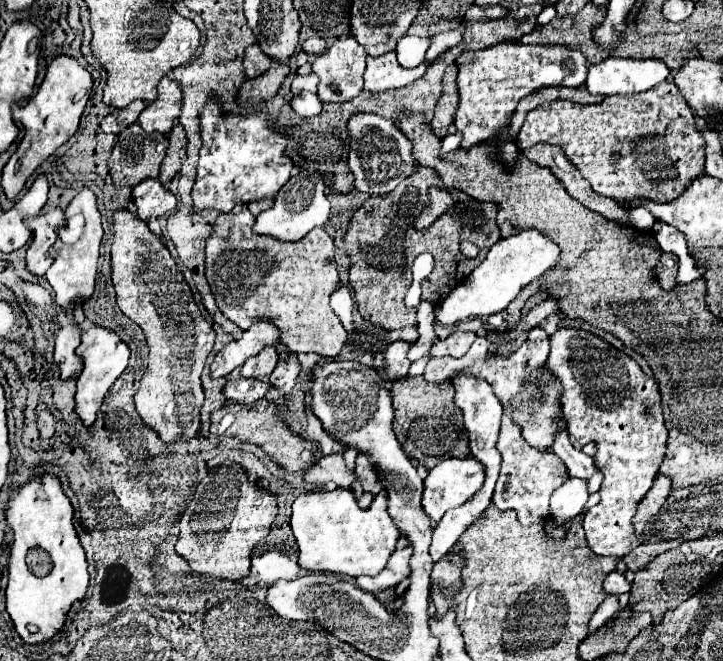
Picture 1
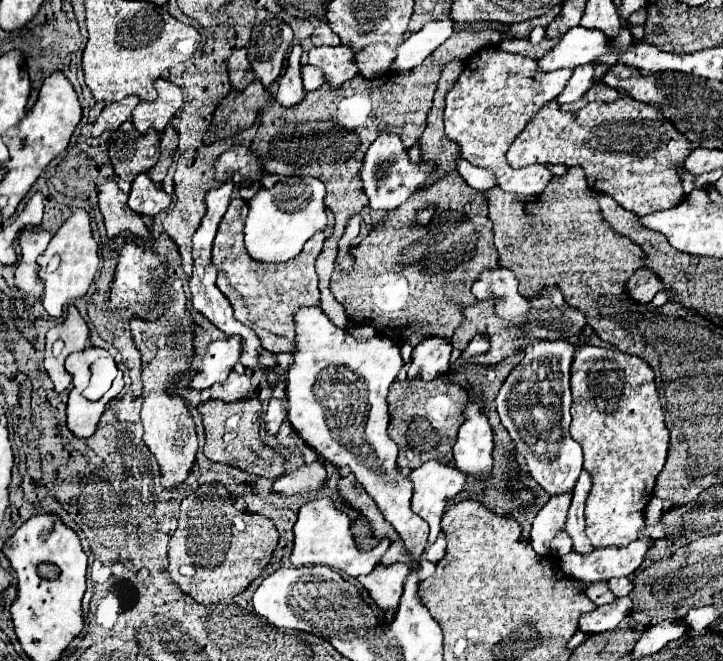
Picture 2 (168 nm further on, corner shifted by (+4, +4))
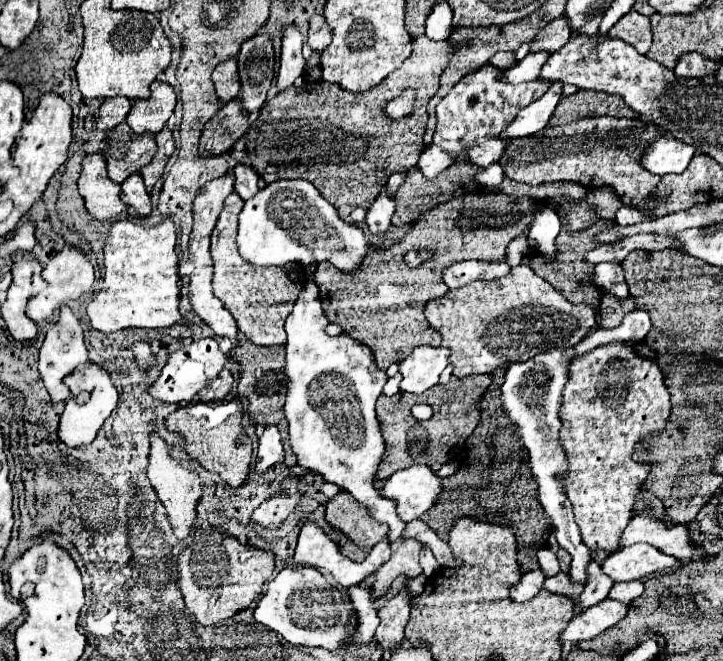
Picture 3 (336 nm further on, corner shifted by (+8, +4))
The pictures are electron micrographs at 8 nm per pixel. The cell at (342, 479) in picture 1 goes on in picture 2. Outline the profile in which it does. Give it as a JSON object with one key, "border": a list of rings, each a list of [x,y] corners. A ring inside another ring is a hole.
{"border":[[[317,460],[311,466],[303,464],[295,472],[287,472],[281,478],[277,478],[271,486],[271,492],[279,496],[295,496],[303,492],[313,492],[325,484],[325,478],[327,478],[325,464]]]}

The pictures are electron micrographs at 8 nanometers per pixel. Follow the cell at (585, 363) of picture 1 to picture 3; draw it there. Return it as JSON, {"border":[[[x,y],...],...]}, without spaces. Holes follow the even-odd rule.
{"border":[[[605,344],[579,358],[569,366],[569,382],[563,388],[561,406],[561,442],[569,456],[567,484],[565,492],[573,504],[575,522],[579,524],[581,538],[589,550],[617,550],[621,534],[633,516],[635,496],[645,484],[651,464],[633,462],[635,444],[647,436],[657,436],[663,432],[665,422],[671,412],[669,392],[663,384],[663,374],[659,366],[651,360],[637,356],[627,344]]]}

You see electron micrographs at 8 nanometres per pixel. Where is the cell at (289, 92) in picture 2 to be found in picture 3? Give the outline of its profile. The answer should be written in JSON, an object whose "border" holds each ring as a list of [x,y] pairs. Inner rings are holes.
{"border":[[[287,26],[283,32],[283,46],[281,46],[281,66],[277,74],[277,88],[285,90],[293,86],[293,82],[303,74],[305,58],[301,56],[303,36],[293,26]]]}

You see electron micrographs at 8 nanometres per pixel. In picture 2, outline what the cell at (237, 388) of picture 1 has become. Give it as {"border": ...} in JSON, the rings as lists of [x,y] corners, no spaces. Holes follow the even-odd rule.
{"border":[[[231,372],[225,382],[211,388],[211,398],[217,398],[223,402],[237,402],[247,396],[249,388],[251,388],[251,382],[247,376]]]}

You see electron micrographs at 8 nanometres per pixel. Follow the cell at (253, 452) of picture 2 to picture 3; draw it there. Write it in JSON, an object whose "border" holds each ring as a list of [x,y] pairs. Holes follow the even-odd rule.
{"border":[[[197,400],[173,412],[167,418],[167,428],[181,432],[185,436],[187,440],[185,452],[195,460],[199,458],[199,464],[205,470],[219,474],[231,488],[239,488],[245,484],[251,464],[251,440],[245,434],[241,422],[243,422],[243,408],[239,402],[231,406],[231,412],[227,412],[227,416],[219,424],[215,424],[215,404]]]}

